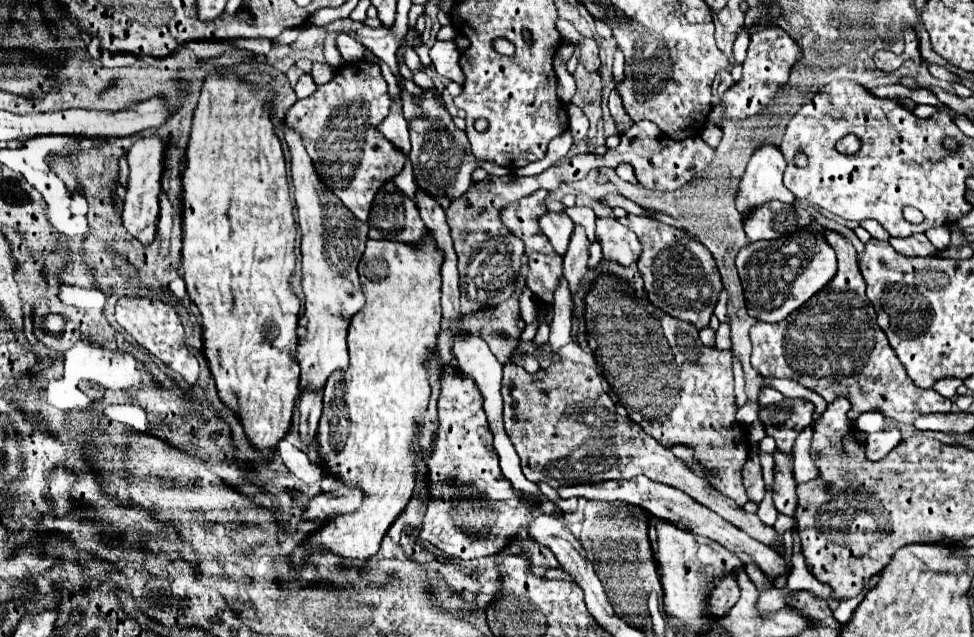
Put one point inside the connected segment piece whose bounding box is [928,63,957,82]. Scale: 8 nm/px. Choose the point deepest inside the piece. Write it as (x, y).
(942, 73)

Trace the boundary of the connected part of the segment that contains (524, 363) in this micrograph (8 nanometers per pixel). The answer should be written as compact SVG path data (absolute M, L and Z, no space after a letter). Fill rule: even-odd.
M515 353L515 355L511 357L511 361L513 361L515 365L521 365L521 367L523 367L527 373L531 373L531 375L541 369L541 367L539 367L539 361L537 361L537 359L531 359L529 355L523 355L523 357L519 359L519 353Z

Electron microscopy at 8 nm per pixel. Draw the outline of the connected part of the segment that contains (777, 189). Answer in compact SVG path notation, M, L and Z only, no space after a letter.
M763 145L753 153L735 193L735 207L743 219L769 201L795 201L795 195L783 185L785 167L783 153L775 145Z

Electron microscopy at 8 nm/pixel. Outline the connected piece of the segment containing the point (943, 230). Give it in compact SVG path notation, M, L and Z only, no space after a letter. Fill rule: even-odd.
M935 227L935 229L927 231L925 235L927 235L927 239L929 239L939 251L949 247L949 239L951 239L951 229L949 229L949 227Z

